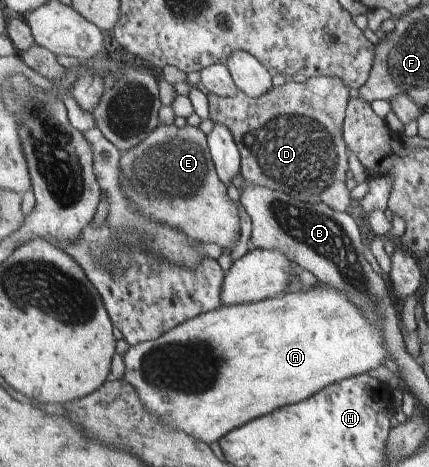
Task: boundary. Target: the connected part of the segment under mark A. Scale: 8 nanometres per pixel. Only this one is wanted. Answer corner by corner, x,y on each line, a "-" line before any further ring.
322,284
322,286
309,288
308,291
298,293
290,291
261,302
224,305
220,309
202,313
196,318
183,322
180,326
166,332
166,334
156,340
144,342
138,344
138,346
130,346
123,356
124,364
126,364
124,380
136,388
138,396
142,398
144,406
148,408
148,412
154,414
154,416
158,414
168,426
172,426
172,428
176,428
180,432
186,432
188,436
194,436
194,438
198,438
202,442
208,444
212,444
212,442
219,443
232,430
252,420
271,414
280,408
303,402
305,399
315,396
318,392
324,391
324,388
332,384
340,383
359,375
367,375
368,372
380,368
386,360
392,360
393,358
387,339
384,336
385,331
381,327
374,326
365,316
365,313
348,297
348,294
335,287
328,287

